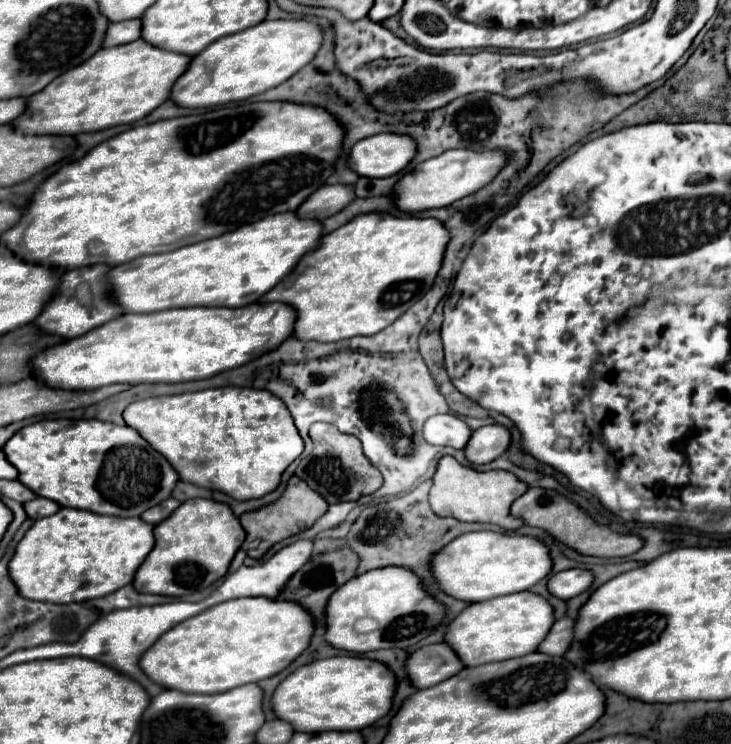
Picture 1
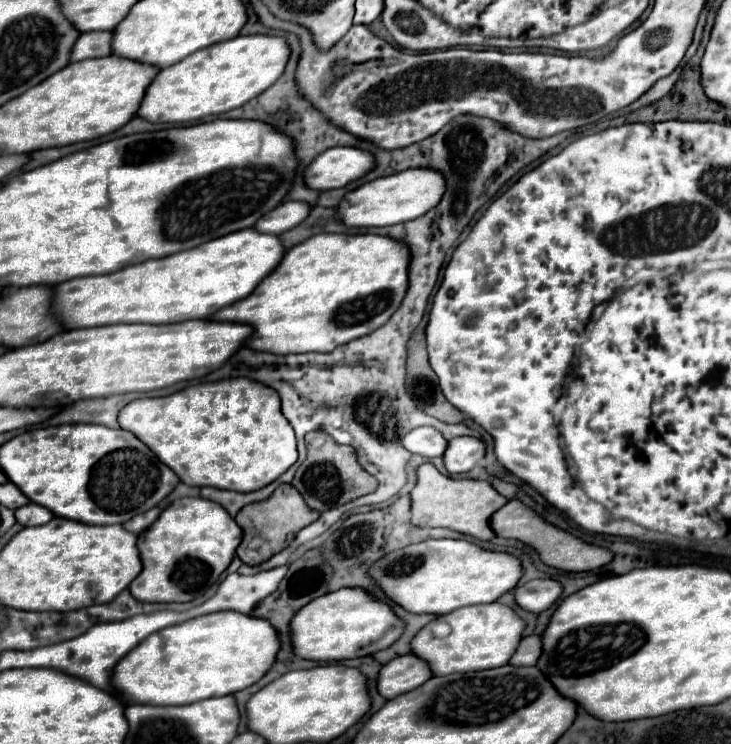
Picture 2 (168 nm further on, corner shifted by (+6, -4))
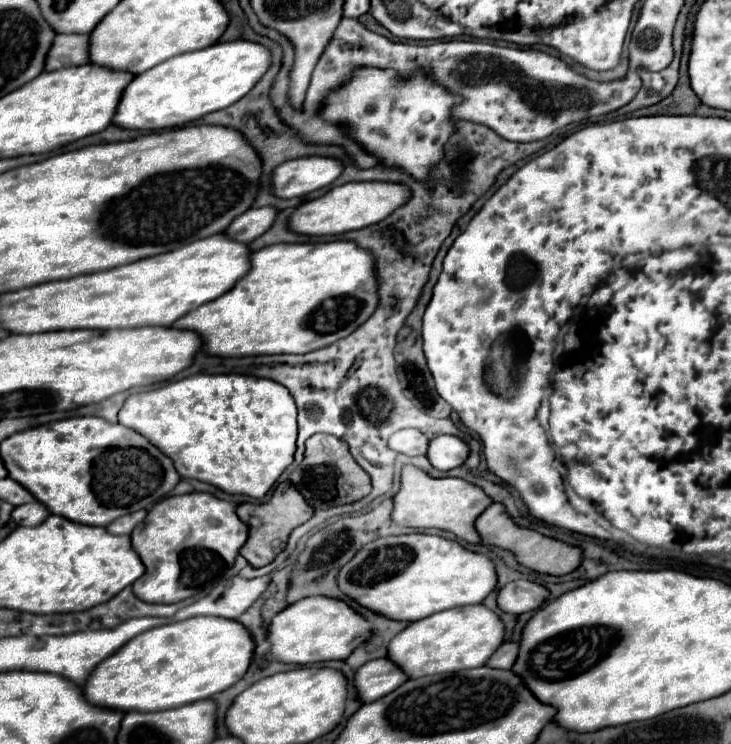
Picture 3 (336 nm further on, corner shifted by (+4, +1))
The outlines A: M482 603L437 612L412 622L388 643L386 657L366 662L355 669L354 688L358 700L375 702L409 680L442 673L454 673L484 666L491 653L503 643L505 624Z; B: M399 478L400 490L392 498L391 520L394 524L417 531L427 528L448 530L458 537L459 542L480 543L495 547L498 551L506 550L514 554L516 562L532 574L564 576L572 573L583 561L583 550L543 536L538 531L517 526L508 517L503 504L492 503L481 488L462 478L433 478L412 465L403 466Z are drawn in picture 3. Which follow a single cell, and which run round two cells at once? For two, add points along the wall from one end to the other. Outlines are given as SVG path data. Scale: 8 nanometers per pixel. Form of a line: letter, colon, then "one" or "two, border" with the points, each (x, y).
A: two, border (385, 658), (387, 657), (408, 678)
B: two, border (492, 503), (473, 522), (473, 527), (479, 536), (480, 542)

